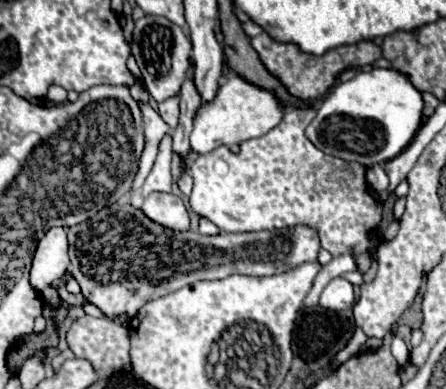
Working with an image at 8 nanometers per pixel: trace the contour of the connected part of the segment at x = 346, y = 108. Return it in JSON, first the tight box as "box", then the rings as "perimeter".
{"box":[306,69,422,167],"perimeter":[[[396,69],[360,71],[350,81],[332,87],[308,125],[306,135],[320,151],[370,167],[394,159],[412,143],[422,127],[422,111],[422,93],[414,87],[408,75]]]}

